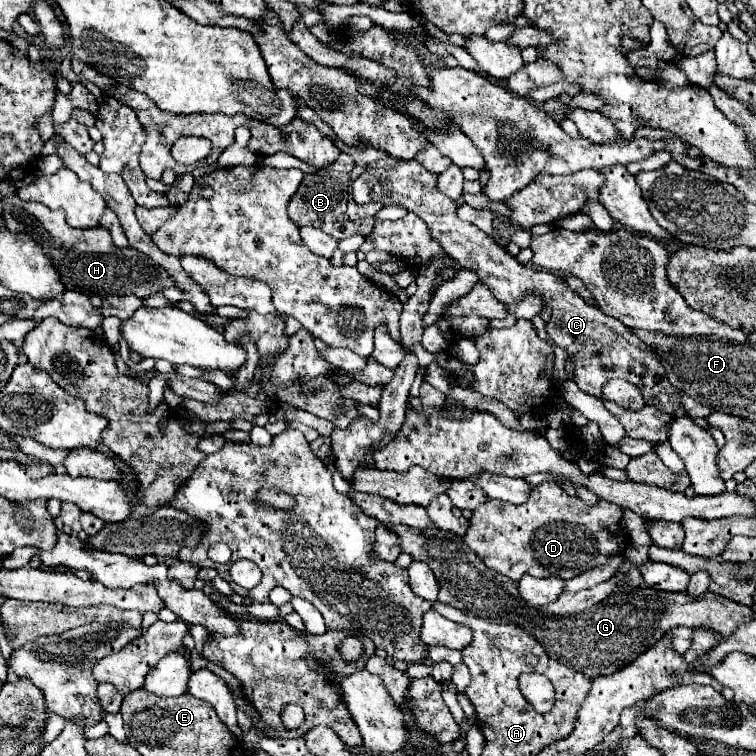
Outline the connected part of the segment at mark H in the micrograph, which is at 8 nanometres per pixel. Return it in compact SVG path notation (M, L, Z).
M16 195L2 199L2 203L6 229L10 229L12 233L28 233L44 249L68 291L80 291L88 297L98 295L100 299L112 295L136 295L140 299L146 299L152 293L162 293L166 287L174 285L172 277L166 275L166 271L152 259L140 255L140 251L132 247L116 247L112 243L110 231L104 227L72 229L66 223L64 211L52 211L42 203L26 203Z

